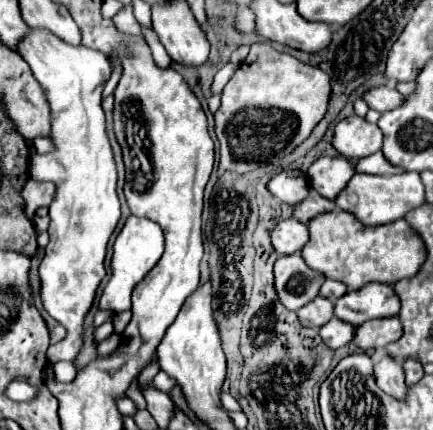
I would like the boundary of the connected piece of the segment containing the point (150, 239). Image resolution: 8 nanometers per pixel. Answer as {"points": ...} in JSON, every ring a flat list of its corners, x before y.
{"points":[[130,216,116,236,114,242,114,256,112,256,112,278,104,288,104,294,100,298,100,308,102,310,114,310,116,314,122,310,130,310,130,294,134,286,156,266,164,252,164,234,162,228,148,220,148,218,138,218]]}

